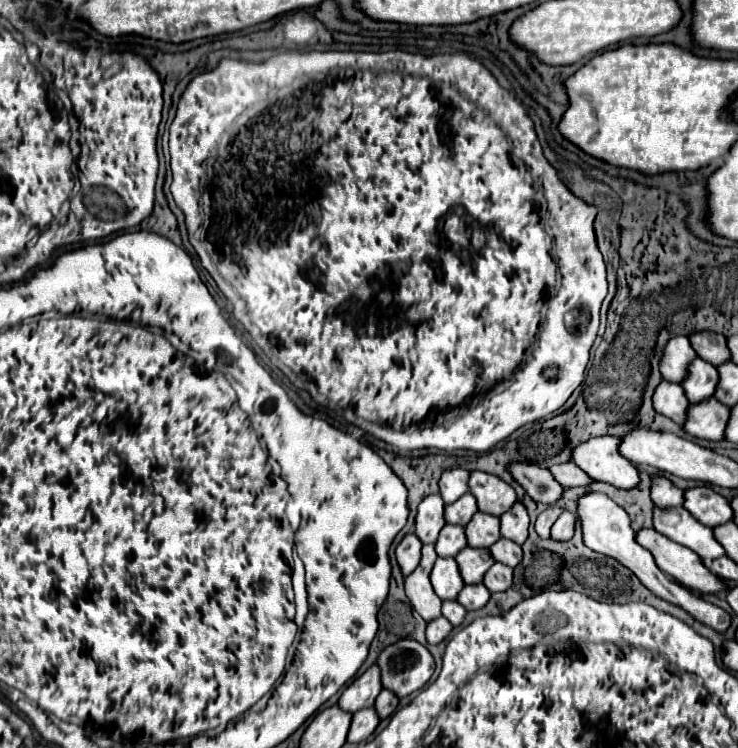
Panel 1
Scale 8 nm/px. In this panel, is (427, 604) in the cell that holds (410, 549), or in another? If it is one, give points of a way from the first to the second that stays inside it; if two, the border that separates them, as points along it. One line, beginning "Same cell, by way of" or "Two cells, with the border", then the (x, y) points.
Two cells, with the border (405, 577), (408, 577), (417, 568), (418, 562), (420, 562), (421, 560), (422, 544)

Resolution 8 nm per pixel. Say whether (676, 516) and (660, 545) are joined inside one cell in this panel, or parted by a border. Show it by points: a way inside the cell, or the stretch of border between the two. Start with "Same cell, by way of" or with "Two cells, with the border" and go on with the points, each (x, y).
Two cells, with the border (652, 528), (655, 528), (655, 531), (665, 535), (671, 541), (694, 551), (702, 559), (702, 562), (707, 565)

